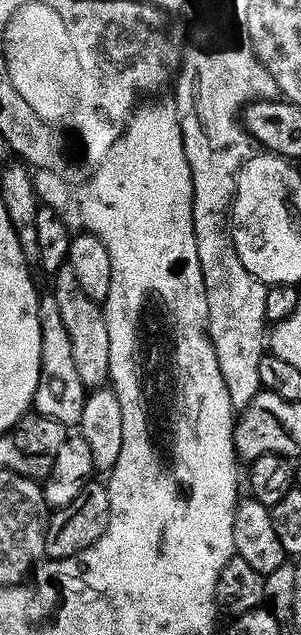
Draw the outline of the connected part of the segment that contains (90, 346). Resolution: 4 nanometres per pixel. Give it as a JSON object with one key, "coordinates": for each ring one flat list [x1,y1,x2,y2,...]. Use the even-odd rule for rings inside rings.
{"coordinates":[[65,262,54,274,53,280,56,281,50,288,50,295,58,302,66,334,70,334,70,347,74,353,74,367,78,369,78,378,82,378,85,389,99,388,108,380,110,366,110,334,106,334,104,309,97,301,86,298,82,286,78,286,78,278,74,278,71,264]]}

